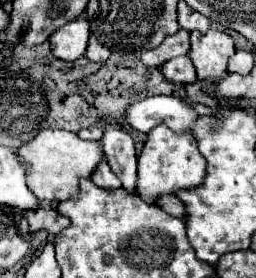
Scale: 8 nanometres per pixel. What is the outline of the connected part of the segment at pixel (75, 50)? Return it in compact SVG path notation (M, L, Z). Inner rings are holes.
M75 19L61 29L57 29L51 37L51 51L57 59L63 61L75 61L85 55L89 39L89 23L85 19Z

